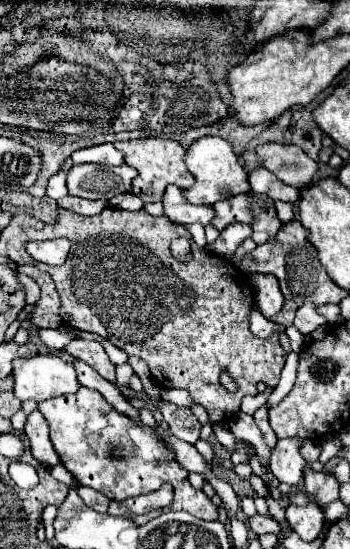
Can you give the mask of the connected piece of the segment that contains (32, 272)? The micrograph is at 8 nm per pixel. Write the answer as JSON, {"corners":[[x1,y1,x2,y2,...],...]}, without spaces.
{"corners":[[20,265,18,267,18,273,24,273,28,277,32,277,38,285,40,285,40,299,36,301,36,307,34,311,30,313,30,321,36,325,36,327,50,327,50,329,58,329,62,325,62,319,58,315,58,309,60,309,60,297,56,293,56,287,54,287,54,281,50,279,48,273,36,269,34,265]]}

